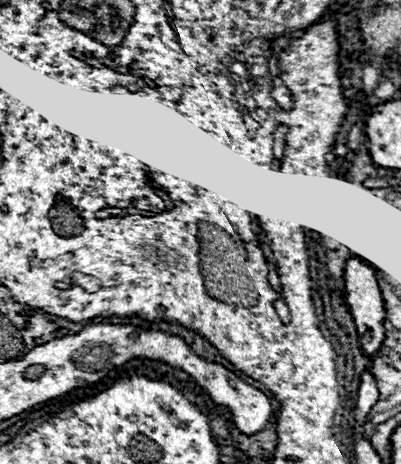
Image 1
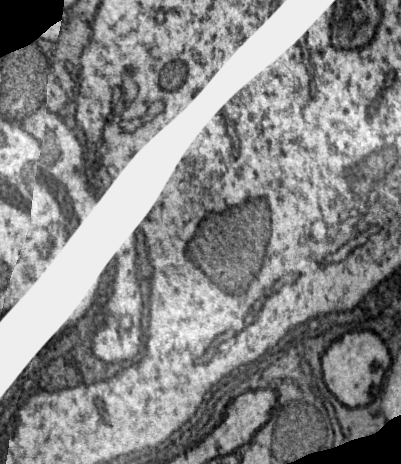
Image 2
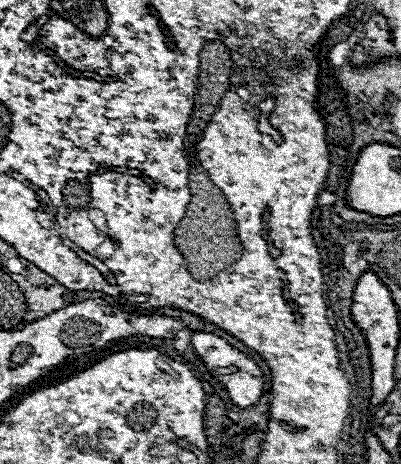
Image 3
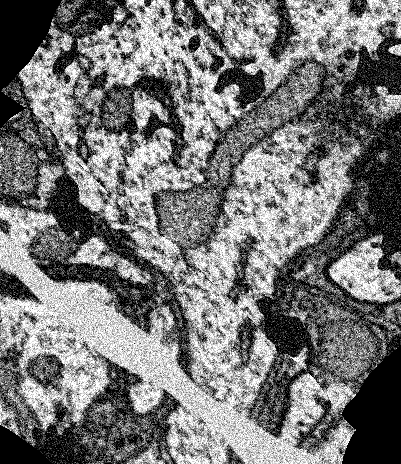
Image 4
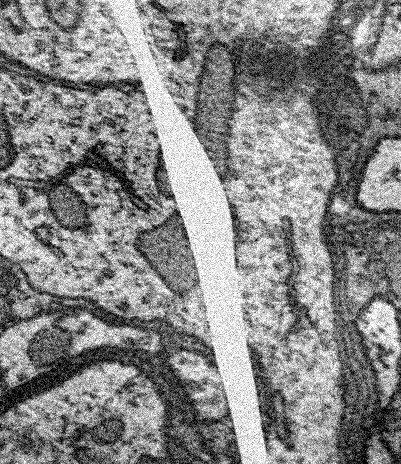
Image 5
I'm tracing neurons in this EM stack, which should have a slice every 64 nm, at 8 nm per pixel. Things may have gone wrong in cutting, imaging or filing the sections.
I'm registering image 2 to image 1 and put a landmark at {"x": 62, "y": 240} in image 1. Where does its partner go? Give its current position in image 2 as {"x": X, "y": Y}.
{"x": 161, "y": 76}

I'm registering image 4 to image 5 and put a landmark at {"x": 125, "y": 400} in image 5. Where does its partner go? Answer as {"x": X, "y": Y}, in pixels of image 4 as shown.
{"x": 68, "y": 354}

